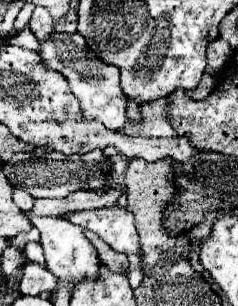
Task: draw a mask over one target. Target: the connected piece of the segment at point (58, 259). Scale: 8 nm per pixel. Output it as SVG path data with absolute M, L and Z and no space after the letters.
M32 217L31 223L36 227L42 239L40 245L44 249L46 269L54 273L60 279L70 279L74 285L82 279L96 279L100 273L100 257L94 245L84 237L84 229L80 225L74 225L66 221L64 217Z

